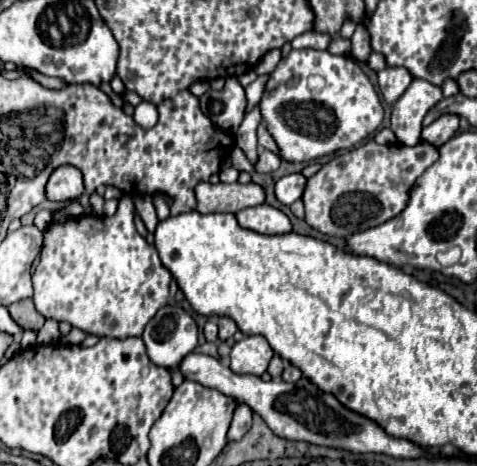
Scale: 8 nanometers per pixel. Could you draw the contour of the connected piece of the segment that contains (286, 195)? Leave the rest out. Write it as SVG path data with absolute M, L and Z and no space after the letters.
M289 174L289 176L283 176L281 180L277 180L275 184L275 196L281 204L287 204L291 206L295 200L299 200L303 196L303 190L305 190L305 184L307 184L307 178L303 174Z

